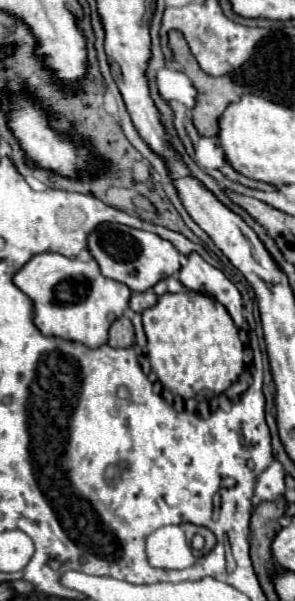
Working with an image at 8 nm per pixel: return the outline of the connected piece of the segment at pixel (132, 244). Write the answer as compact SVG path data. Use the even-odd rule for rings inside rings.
M103 223L89 235L89 251L99 263L103 275L127 283L131 291L147 291L157 281L179 273L179 251L155 233L133 229L119 223Z

